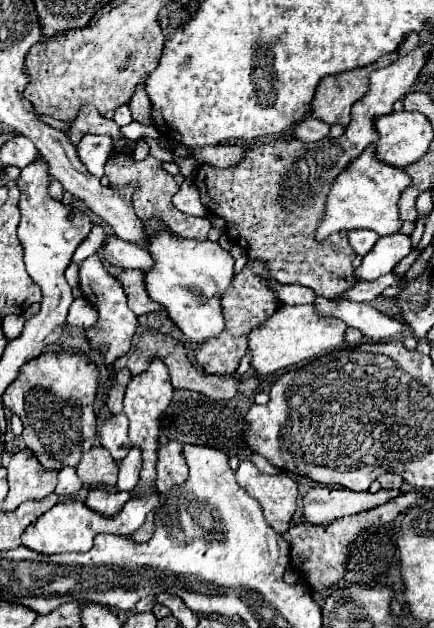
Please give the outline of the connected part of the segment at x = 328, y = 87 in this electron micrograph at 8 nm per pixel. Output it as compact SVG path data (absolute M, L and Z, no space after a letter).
M391 52L369 66L353 68L323 78L317 84L315 98L311 102L311 116L329 126L339 124L345 128L349 122L351 106L367 92L367 74L371 70L389 66L397 56L399 56L397 52Z

